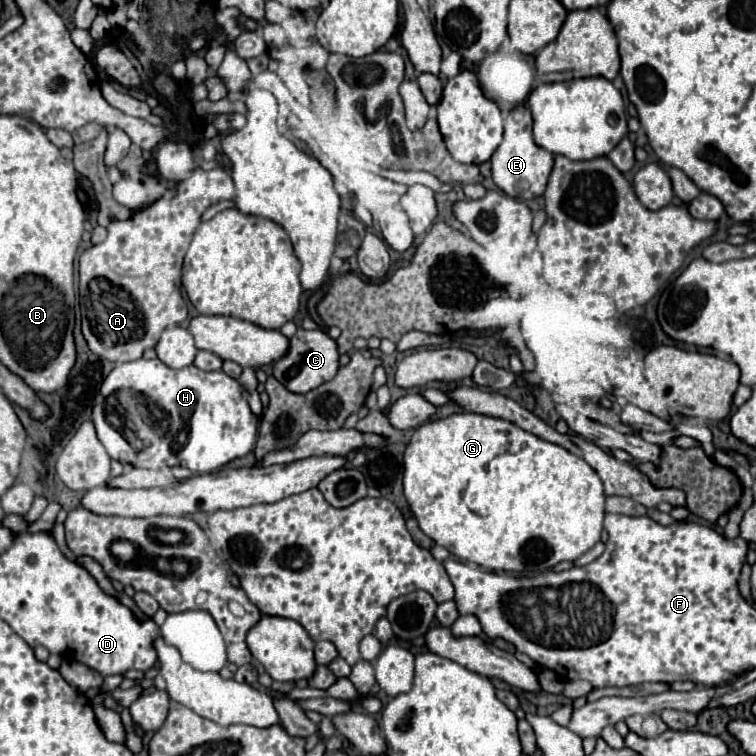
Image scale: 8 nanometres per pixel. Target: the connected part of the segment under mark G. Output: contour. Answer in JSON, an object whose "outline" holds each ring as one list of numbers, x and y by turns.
{"outline":[[459,412,459,414,451,414,447,418,431,420,431,422,425,422,423,426,419,426,415,430,415,434,411,436,411,442,407,444,407,450,405,450,403,486,405,486,405,498,407,498,409,509,412,515,417,518,421,530,429,538,433,538,439,546,447,548,453,556,467,560,467,562,487,566,491,570,505,570,505,572,551,570,555,564,559,564,563,560,577,560,579,556,583,556,587,550,591,550,599,542,601,532,603,532,605,494,603,494,603,484,601,484,601,478,597,476,597,472,587,462,583,462,581,458,571,454,569,450,565,450,557,444,545,442,545,440,537,438,535,434,521,430,513,422,507,422,507,420,495,418,495,416,483,416,483,414,475,414,475,412]]}

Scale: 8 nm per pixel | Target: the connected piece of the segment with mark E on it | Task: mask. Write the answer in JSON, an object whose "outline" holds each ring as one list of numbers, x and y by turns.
{"outline":[[525,104,515,106,507,120,505,120,505,134,503,142,491,156,491,172,493,172,493,182,503,190,507,196,513,196,517,200,531,200,537,198,545,192,547,178,553,170,553,154,543,150,533,142,531,134,531,112]]}

